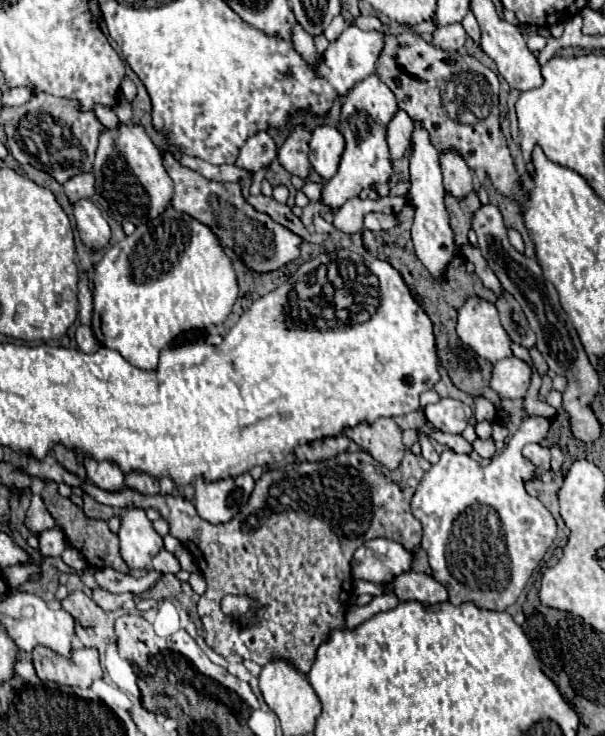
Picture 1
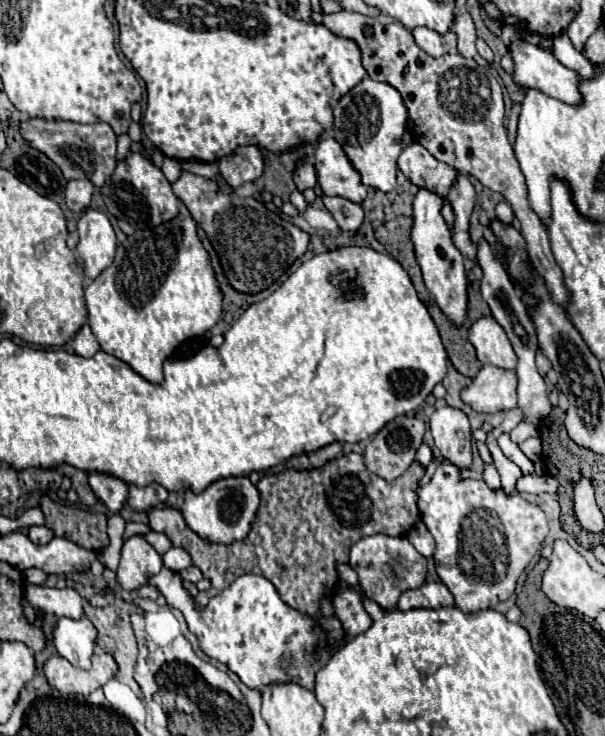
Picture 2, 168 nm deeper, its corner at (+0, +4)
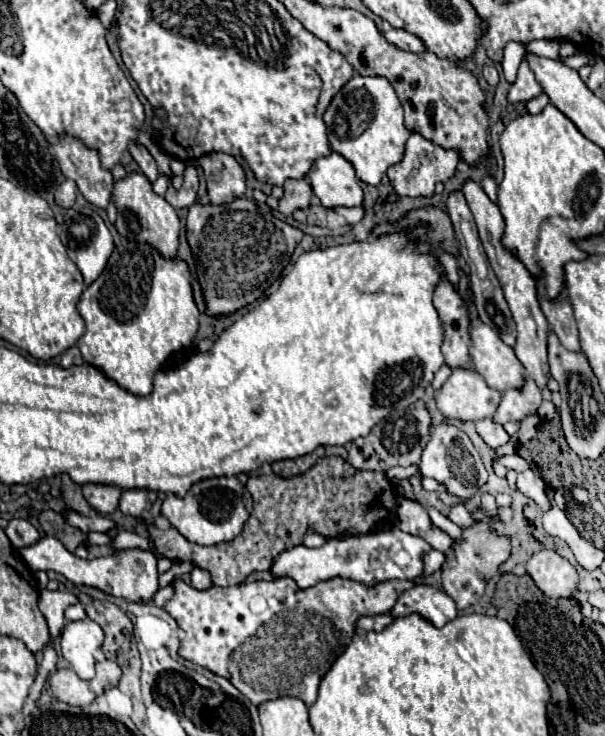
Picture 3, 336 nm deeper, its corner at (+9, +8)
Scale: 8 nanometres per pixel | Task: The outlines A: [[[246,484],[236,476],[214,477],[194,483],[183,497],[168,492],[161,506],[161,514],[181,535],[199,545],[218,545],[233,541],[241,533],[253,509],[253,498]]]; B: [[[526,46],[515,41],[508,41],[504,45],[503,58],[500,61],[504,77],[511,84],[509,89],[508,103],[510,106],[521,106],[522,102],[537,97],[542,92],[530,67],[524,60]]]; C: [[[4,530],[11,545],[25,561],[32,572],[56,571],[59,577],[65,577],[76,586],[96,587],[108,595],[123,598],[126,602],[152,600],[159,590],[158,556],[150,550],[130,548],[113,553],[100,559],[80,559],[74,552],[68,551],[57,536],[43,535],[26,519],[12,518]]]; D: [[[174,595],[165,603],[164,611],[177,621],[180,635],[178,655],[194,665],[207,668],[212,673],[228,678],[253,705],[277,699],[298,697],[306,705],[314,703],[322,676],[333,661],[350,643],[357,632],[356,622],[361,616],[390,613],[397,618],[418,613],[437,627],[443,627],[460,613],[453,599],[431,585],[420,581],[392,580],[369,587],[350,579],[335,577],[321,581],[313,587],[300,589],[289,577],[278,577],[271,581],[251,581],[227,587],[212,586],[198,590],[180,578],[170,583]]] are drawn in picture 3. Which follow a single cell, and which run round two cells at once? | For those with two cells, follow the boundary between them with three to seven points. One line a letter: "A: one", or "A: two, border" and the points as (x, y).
A: one
B: two, border (523, 59), (516, 72), (511, 84)
C: two, border (42, 534), (35, 542), (17, 549)
D: two, border (416, 584), (407, 588), (396, 599), (390, 612)

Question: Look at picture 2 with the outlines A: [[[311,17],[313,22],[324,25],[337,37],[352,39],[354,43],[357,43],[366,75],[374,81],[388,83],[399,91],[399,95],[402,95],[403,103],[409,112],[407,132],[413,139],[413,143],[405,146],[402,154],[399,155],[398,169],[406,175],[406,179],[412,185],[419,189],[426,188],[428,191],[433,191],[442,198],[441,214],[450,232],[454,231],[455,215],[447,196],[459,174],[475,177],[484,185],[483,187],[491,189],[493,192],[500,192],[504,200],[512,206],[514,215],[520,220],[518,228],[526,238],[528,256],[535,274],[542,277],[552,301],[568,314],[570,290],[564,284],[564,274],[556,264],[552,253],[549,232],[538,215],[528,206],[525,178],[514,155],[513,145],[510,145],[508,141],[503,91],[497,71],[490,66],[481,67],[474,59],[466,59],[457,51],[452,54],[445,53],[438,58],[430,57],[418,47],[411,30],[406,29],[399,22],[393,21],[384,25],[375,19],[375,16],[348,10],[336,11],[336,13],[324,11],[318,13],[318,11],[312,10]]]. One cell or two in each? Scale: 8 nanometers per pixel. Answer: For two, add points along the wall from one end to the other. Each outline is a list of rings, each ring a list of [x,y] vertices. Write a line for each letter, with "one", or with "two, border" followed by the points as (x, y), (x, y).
A: two, border (413, 142), (419, 142), (435, 158), (450, 164), (459, 173)

